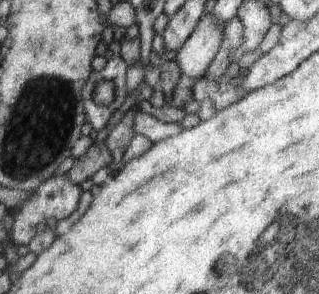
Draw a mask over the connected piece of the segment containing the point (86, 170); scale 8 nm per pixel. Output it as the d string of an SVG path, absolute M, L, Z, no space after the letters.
M104 141L100 144L93 143L85 154L75 159L75 164L68 173L69 176L67 178L76 184L83 184L89 178L92 179L97 170L101 170L103 167L113 166L113 154L111 154L107 142Z

